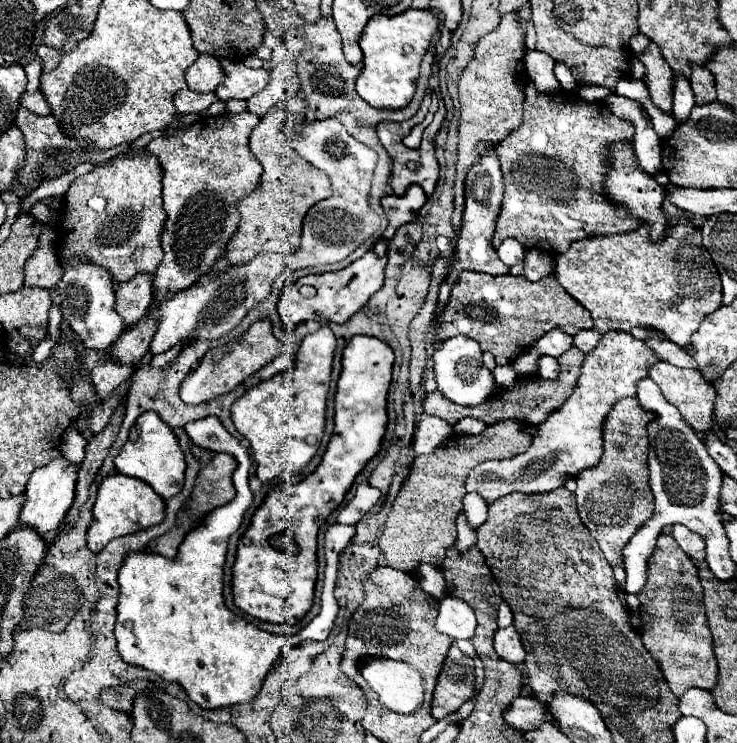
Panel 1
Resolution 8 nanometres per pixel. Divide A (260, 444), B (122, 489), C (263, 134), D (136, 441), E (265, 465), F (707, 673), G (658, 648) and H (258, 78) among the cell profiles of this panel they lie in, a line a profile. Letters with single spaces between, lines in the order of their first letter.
A E
B
C
D
F G
H

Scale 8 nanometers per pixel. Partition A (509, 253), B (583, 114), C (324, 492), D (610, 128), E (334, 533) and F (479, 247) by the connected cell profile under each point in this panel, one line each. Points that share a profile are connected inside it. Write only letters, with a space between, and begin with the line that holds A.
A
B D
C
E
F

